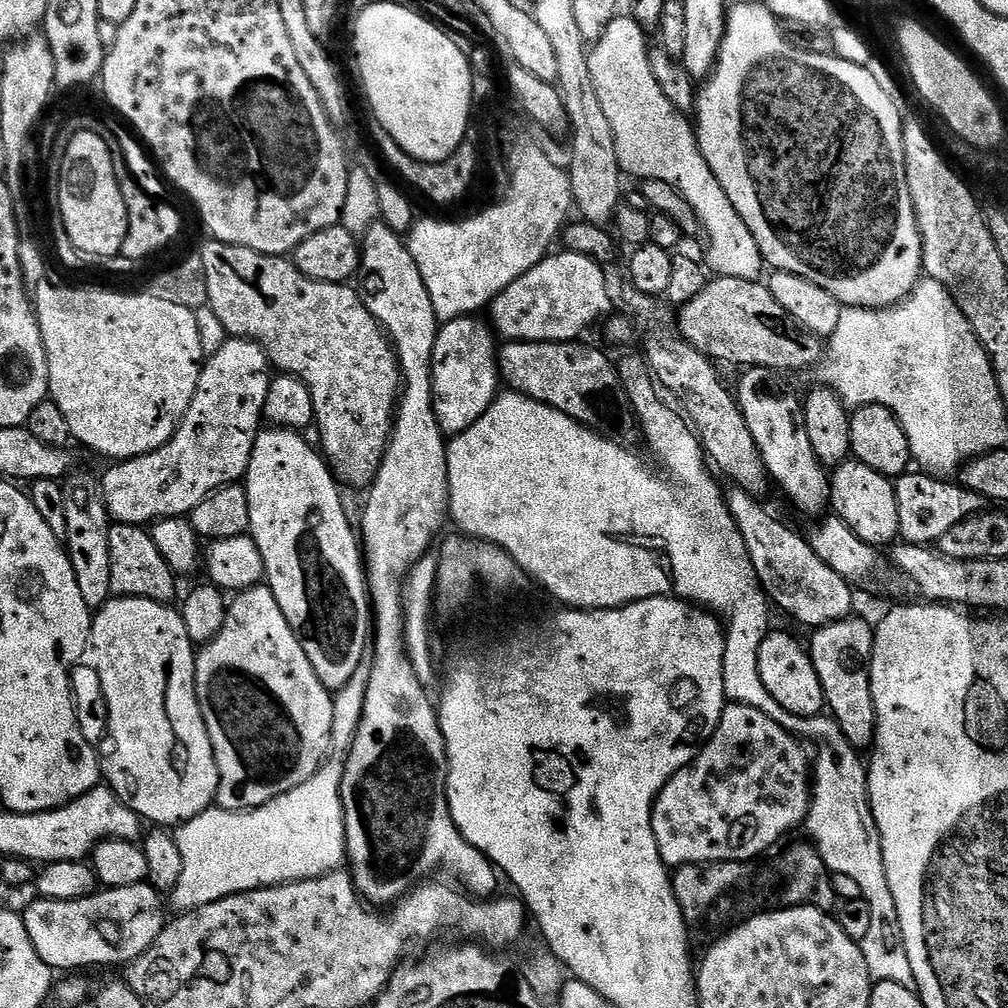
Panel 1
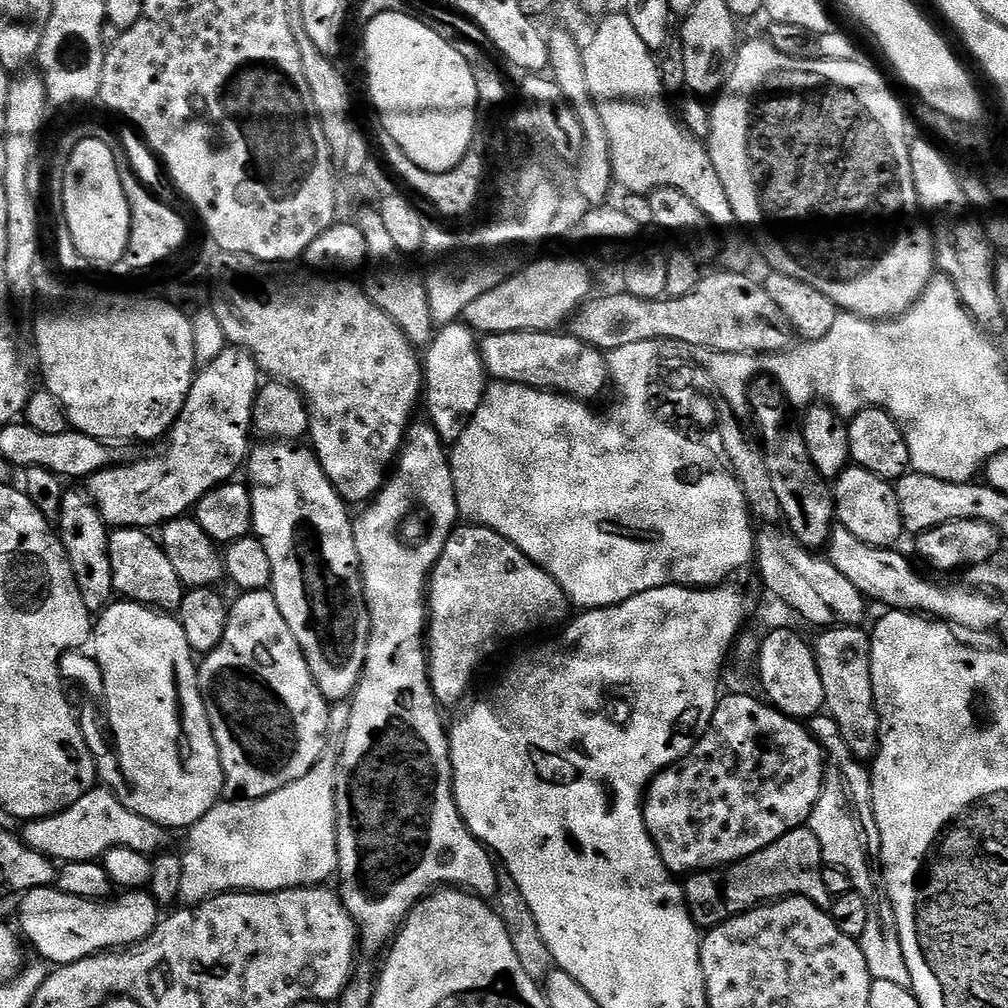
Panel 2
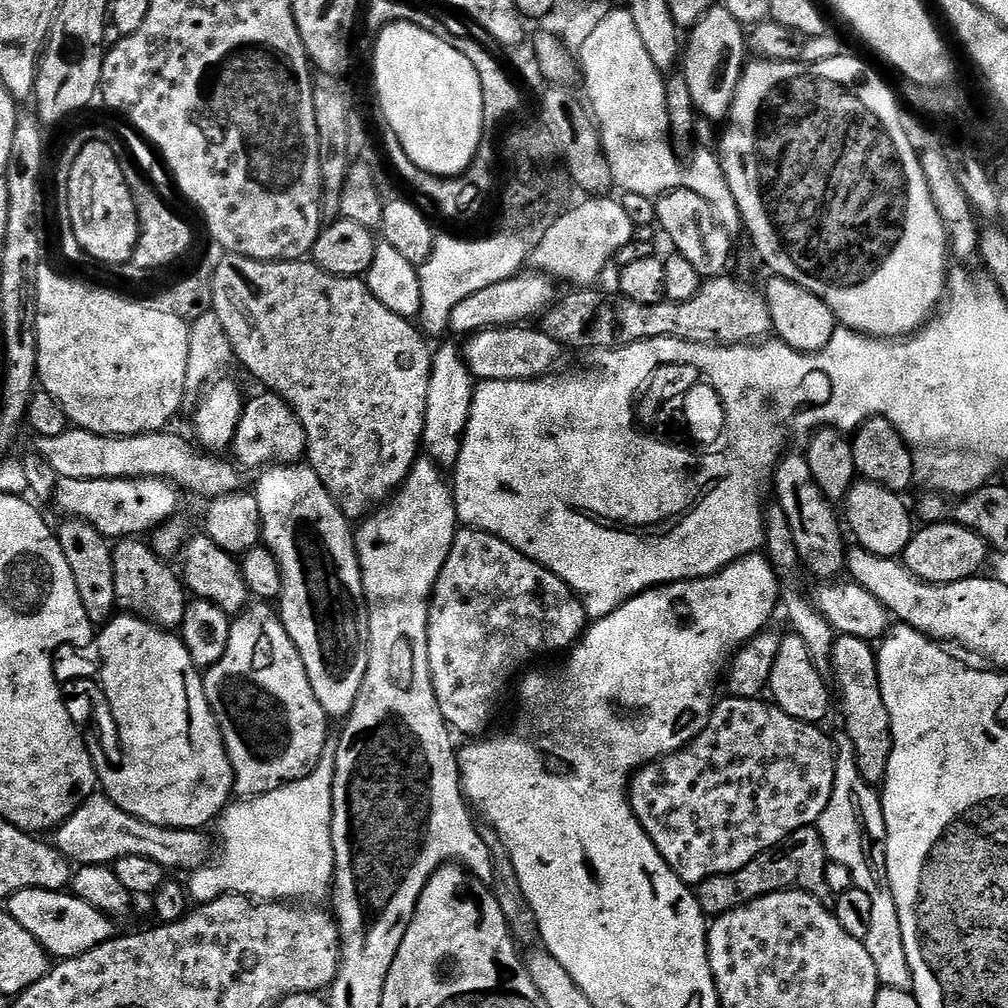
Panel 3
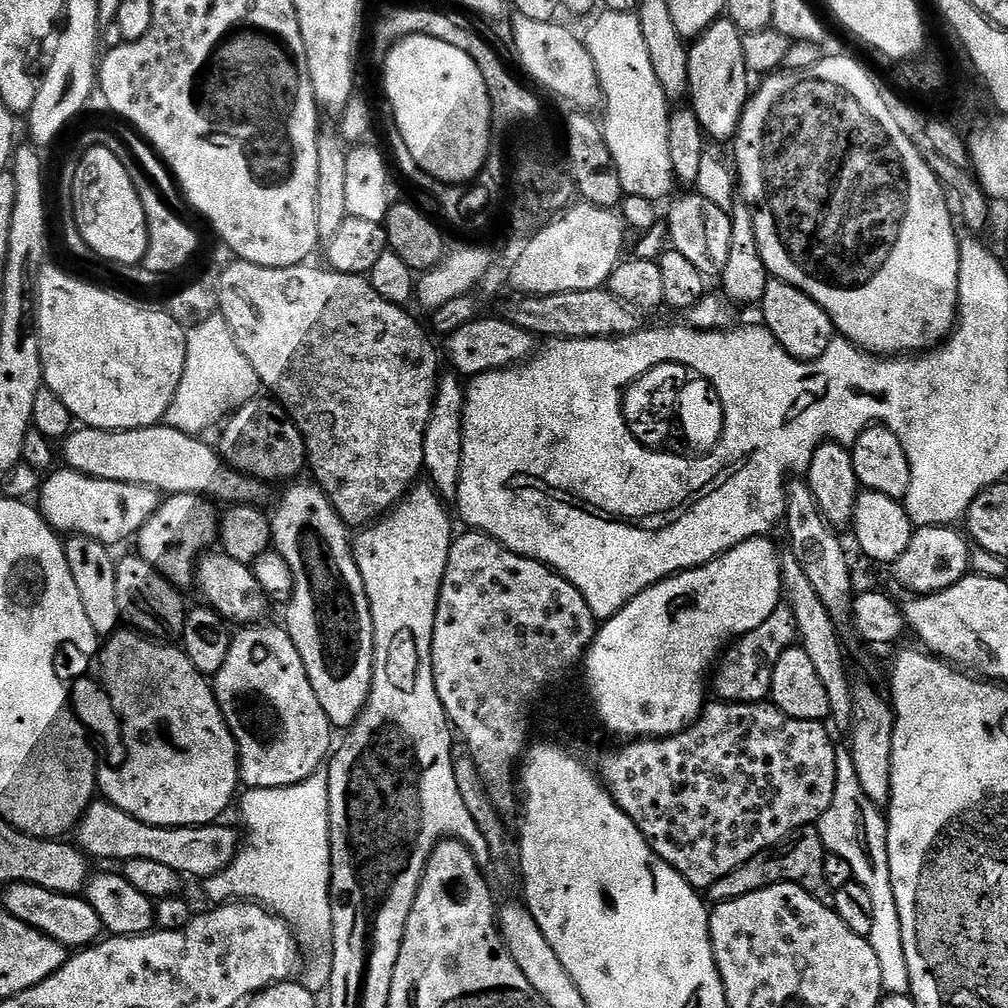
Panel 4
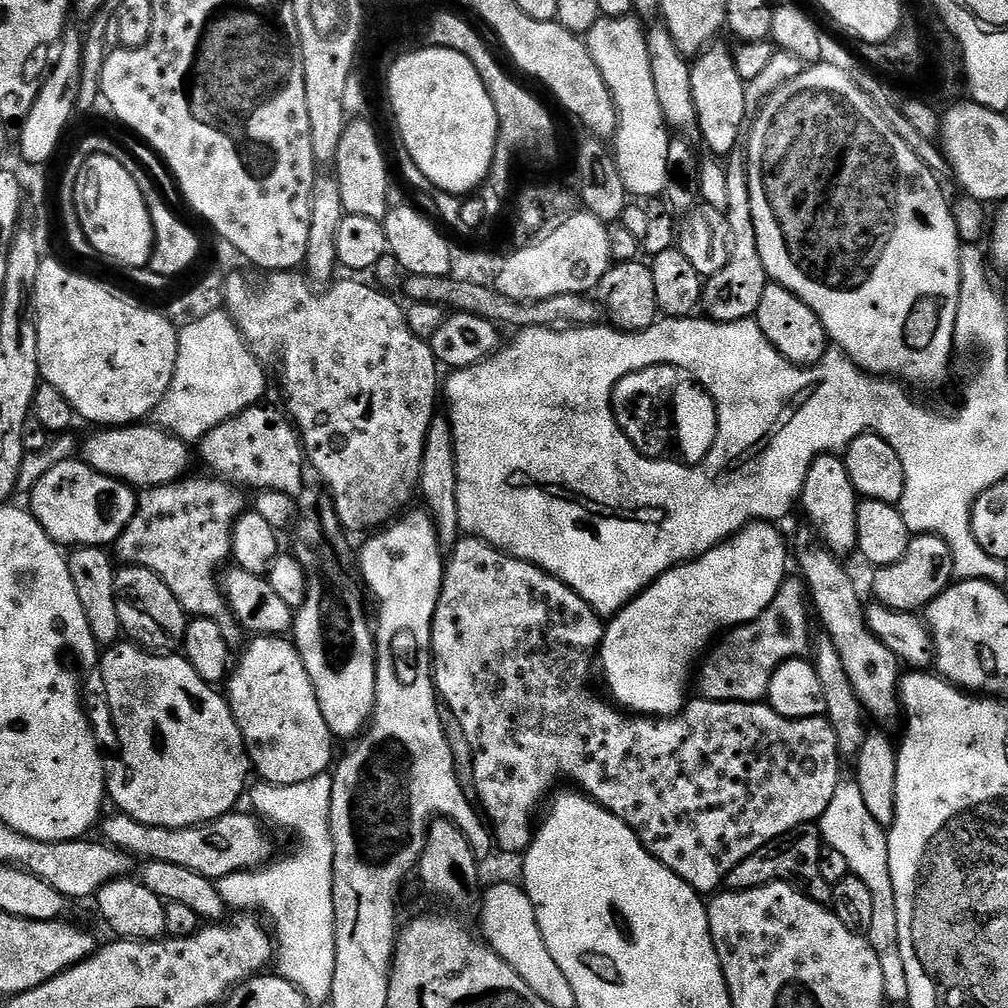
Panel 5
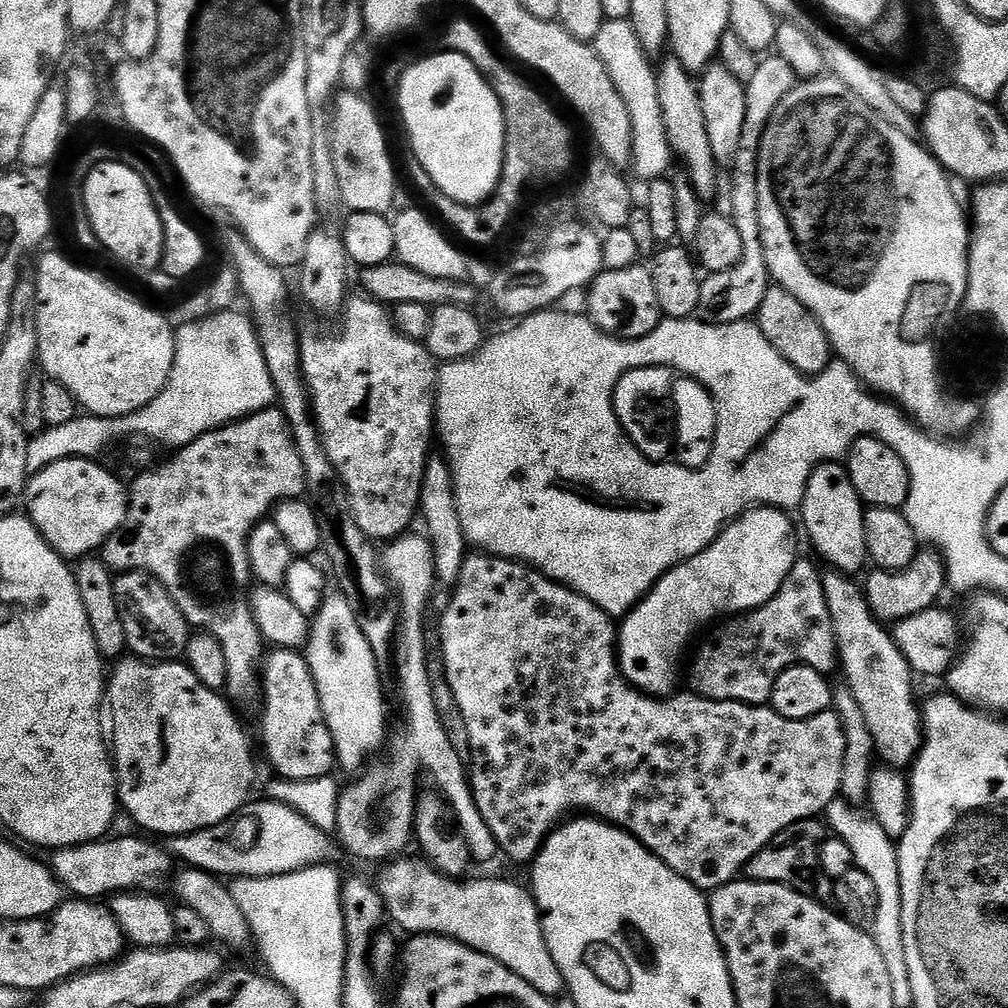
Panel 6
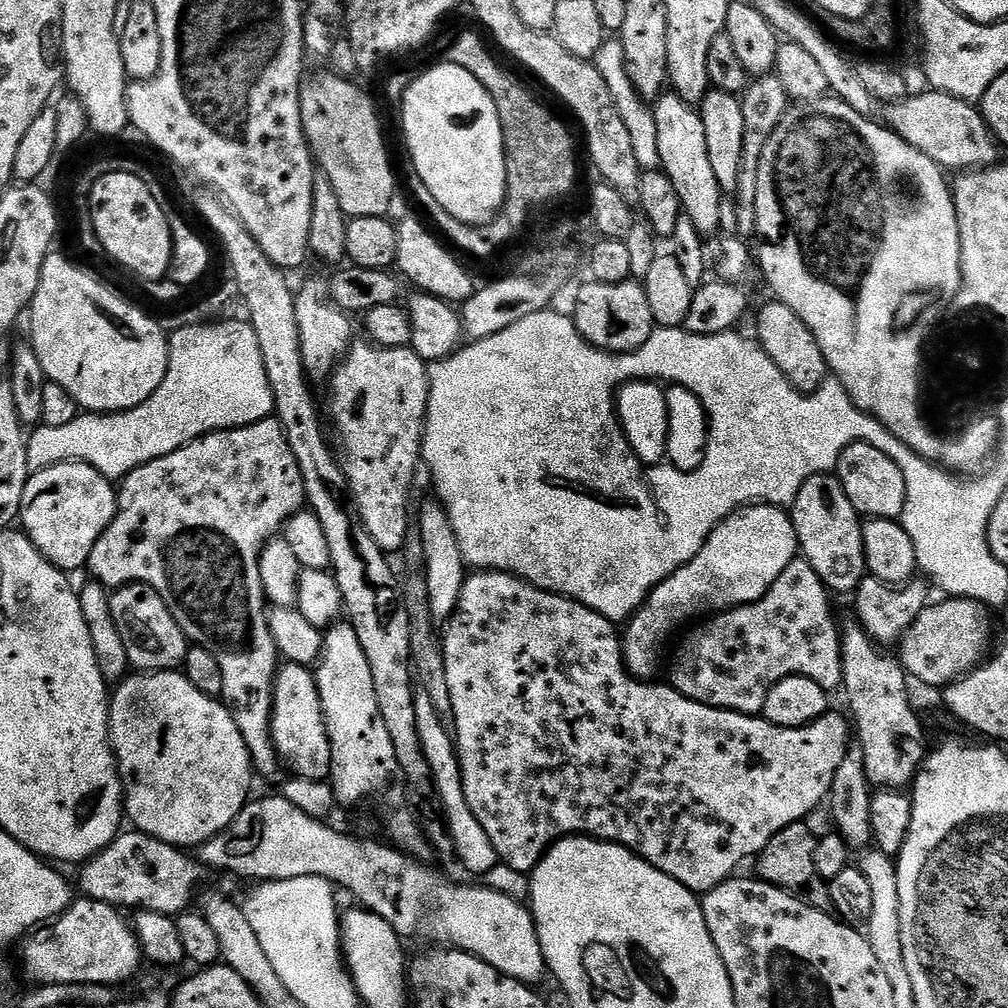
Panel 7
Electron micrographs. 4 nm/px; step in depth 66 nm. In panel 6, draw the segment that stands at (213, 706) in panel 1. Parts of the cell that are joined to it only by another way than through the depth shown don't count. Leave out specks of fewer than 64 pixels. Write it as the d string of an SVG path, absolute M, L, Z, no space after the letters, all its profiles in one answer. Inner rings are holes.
M291 648L269 651L262 660L262 692L264 688L264 713L260 716L260 740L272 768L284 780L320 780L331 768L337 767L334 742L324 721L316 683L307 659Z

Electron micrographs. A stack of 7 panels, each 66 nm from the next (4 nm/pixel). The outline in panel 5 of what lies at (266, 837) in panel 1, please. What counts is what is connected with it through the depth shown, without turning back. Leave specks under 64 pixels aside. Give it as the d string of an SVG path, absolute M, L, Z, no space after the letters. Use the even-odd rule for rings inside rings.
M274 784L265 787L264 801L254 809L257 817L263 818L273 829L276 828L292 828L294 835L300 839L300 849L293 856L288 856L285 860L277 859L275 862L269 863L267 866L261 866L255 870L245 870L243 872L235 872L229 876L223 876L221 880L216 881L216 889L218 894L222 894L225 905L232 910L243 910L248 914L261 914L265 912L268 915L267 923L270 925L271 931L274 933L274 968L279 976L286 978L286 982L294 982L294 986L298 986L298 990L302 990L304 997L308 999L309 1005L316 1004L327 1005L332 999L332 987L334 986L334 966L336 965L336 915L334 914L334 894L332 893L332 867L334 866L334 842L332 841L332 826L328 823L330 818L330 810L332 809L332 790L331 787L316 788L320 786L297 786L294 788L283 788L280 784Z

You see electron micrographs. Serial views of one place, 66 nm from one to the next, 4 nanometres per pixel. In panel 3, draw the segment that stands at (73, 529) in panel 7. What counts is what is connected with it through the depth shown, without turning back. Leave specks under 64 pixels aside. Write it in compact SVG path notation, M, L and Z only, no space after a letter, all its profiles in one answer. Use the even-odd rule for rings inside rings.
M142 476L133 480L87 480L86 478L66 478L56 481L55 507L64 511L68 518L86 520L106 537L136 538L145 532L151 533L160 527L165 520L171 520L177 515L176 507L180 504L181 493L170 480L160 480L157 476Z

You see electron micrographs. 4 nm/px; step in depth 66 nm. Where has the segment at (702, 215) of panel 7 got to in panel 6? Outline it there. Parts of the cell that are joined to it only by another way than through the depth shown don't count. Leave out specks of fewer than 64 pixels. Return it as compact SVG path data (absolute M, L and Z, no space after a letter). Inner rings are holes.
M668 58L661 68L655 69L658 86L658 106L662 108L662 122L666 130L668 146L673 157L681 160L683 171L688 173L688 180L700 195L701 201L716 200L716 171L718 165L714 158L714 150L710 150L710 138L706 134L706 118L702 118L702 102L700 90L693 75L688 73L675 58Z

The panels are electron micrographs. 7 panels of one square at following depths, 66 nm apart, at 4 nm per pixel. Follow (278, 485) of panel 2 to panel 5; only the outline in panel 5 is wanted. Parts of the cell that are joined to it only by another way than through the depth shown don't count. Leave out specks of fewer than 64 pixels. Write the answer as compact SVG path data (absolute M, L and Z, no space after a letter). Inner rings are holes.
M319 519L302 520L295 525L290 552L304 568L308 595L294 616L294 643L310 674L326 726L333 737L348 742L367 728L376 705L374 628L364 613L364 600L355 582L344 573Z

